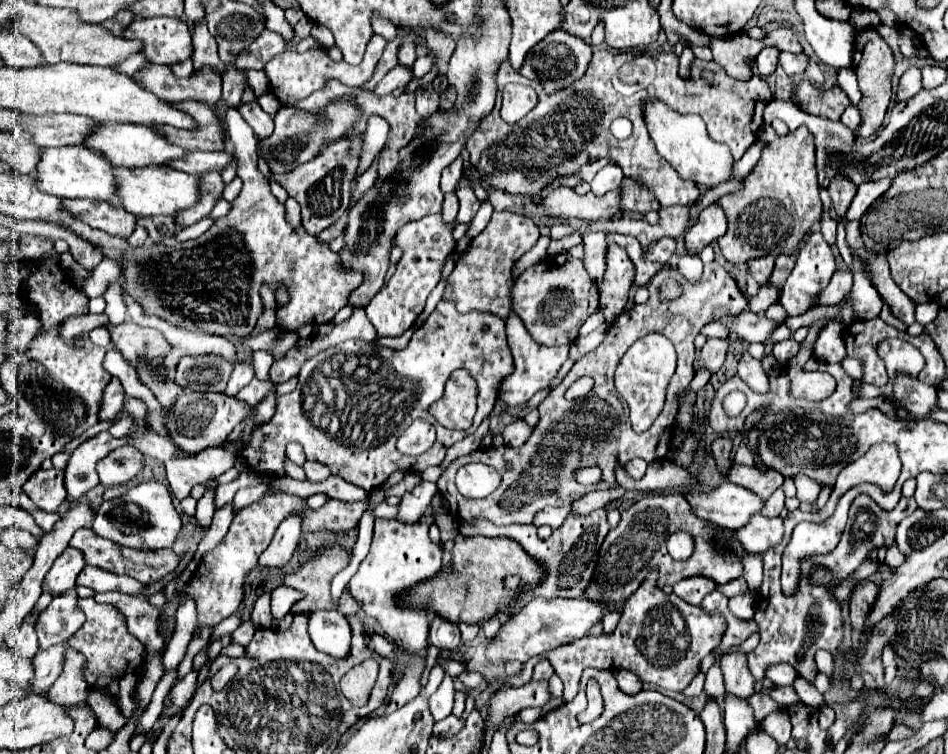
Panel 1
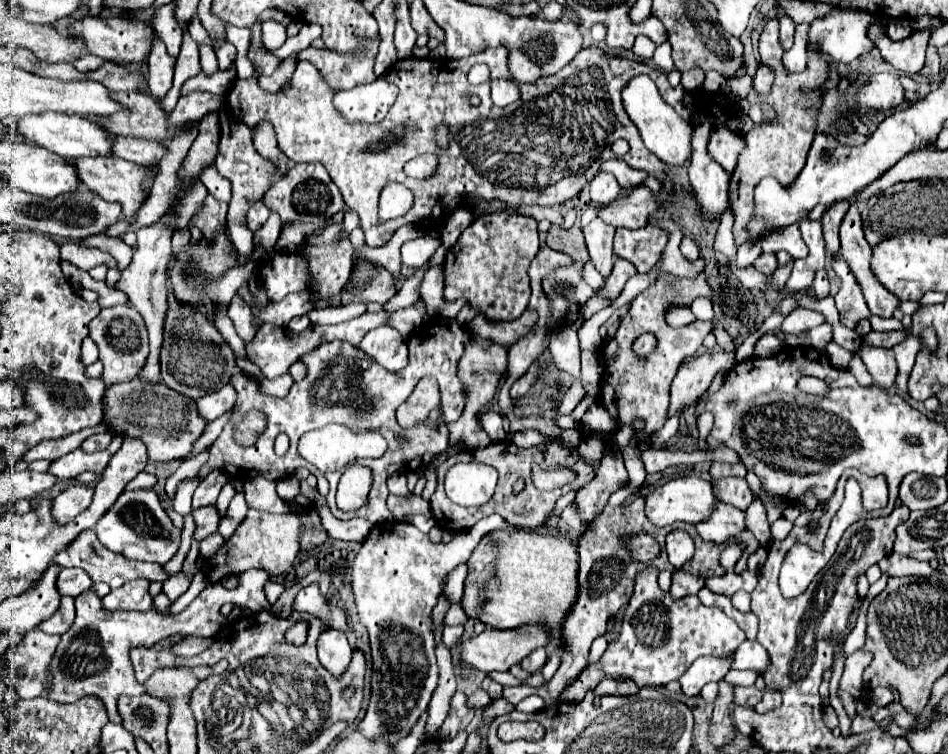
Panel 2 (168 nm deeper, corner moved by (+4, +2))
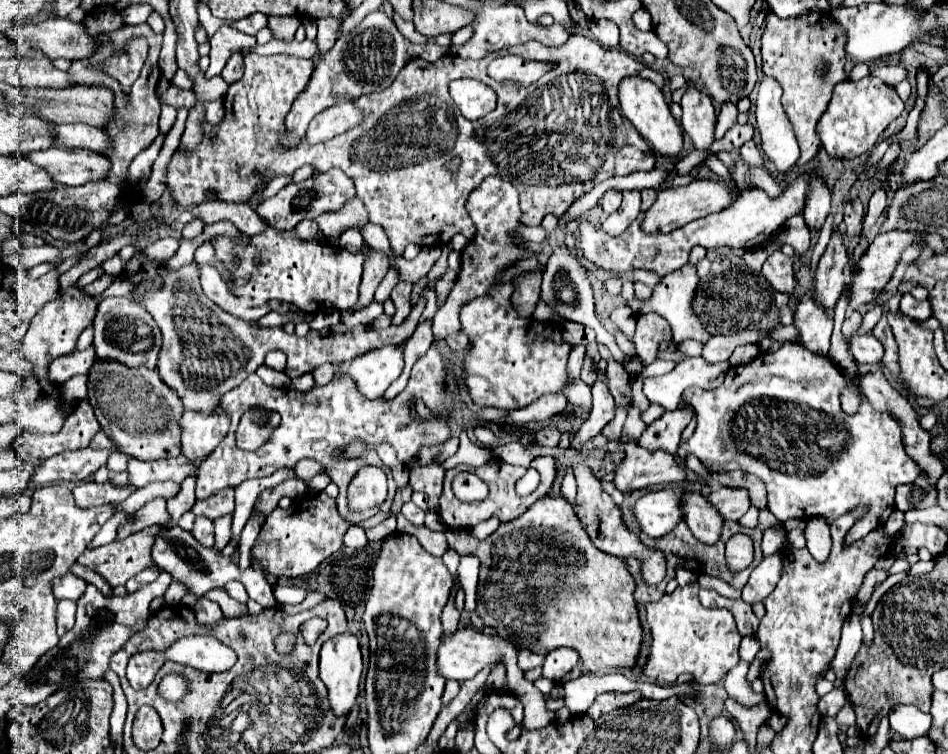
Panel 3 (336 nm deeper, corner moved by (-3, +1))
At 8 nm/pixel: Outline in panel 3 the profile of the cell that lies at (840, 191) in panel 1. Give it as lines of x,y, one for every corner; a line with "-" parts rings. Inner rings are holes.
838,233
832,235
828,249
820,257
818,271
816,271
816,289
814,289
814,301
824,311
834,311
842,291
844,291
844,267
848,265
848,251
844,247
844,241

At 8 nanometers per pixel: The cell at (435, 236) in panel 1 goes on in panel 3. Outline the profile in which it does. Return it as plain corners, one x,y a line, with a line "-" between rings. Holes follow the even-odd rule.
392,345
360,355
360,359
352,359
344,371
366,399
378,399
384,395
388,385
400,377
402,367
402,349

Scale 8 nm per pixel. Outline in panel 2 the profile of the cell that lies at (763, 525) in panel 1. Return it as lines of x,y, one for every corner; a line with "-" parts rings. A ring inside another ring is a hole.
717,504
717,510
713,510
709,522
697,524
697,532
701,534
701,538
707,538
717,544
729,542
745,528
745,512
729,504

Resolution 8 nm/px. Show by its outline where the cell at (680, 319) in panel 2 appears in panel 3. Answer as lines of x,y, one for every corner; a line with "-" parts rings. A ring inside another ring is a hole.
686,263
684,267
672,271
670,275
664,277
662,283
658,283
654,287
654,293
648,301
638,301
634,297
634,287
630,281
624,283
622,287
622,297
624,301
630,305
630,309
638,315
644,315
644,313
658,313
660,317
664,317
668,323
670,323
670,329
672,329
672,343
682,343
684,339
708,339
710,335
704,331
704,327
700,327
700,319
696,319
696,315
692,315
692,295
694,295
694,289
698,285
698,273
696,273
696,267
692,263

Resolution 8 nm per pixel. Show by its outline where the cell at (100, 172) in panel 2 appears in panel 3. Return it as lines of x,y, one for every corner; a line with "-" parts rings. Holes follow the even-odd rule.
50,147
44,151
30,151
28,161
48,171
54,183
84,185
88,181
102,181
108,173
108,159
88,149

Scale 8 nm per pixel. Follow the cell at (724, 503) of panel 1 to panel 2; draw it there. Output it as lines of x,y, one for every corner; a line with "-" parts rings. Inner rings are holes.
689,476
689,478
669,480
669,482
657,486
655,490
651,490
651,494
647,496
645,512
647,512
647,518
655,526
669,526
669,524
673,524
677,520
699,524
699,522
705,522
711,516
711,512
715,510
715,504
719,504
719,498
715,494
713,482

